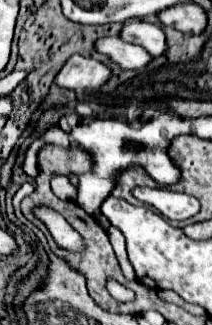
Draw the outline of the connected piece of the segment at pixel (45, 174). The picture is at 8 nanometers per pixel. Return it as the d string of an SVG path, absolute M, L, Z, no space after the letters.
M46 146L40 152L40 174L36 178L36 186L42 186L42 200L50 202L50 178L52 174L82 174L90 170L90 156L80 146L70 148L58 148L58 146Z

